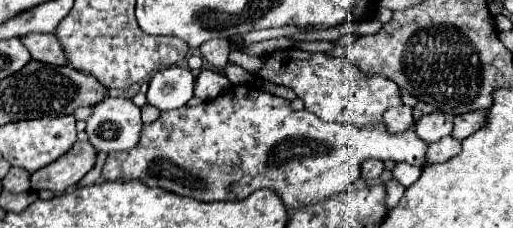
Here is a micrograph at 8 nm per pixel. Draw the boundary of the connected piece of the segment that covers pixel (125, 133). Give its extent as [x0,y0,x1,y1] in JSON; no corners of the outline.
[87,98,141,152]

